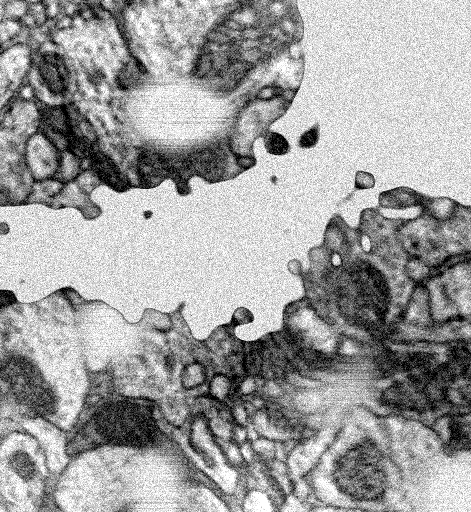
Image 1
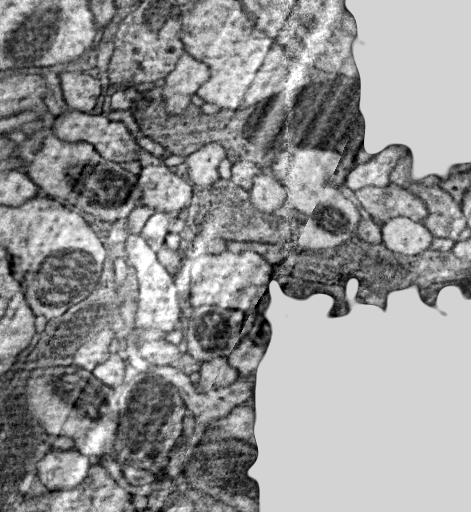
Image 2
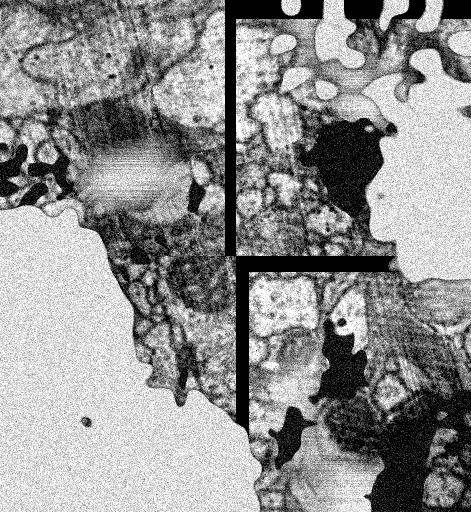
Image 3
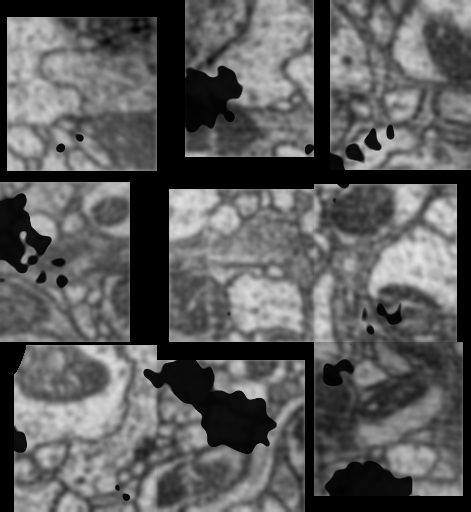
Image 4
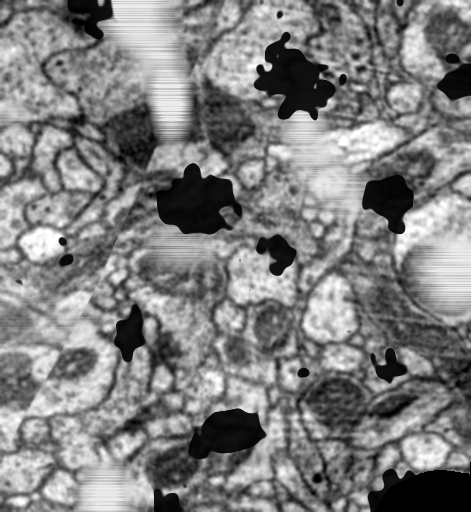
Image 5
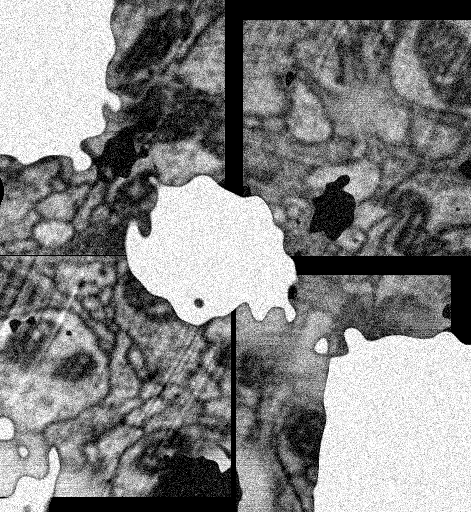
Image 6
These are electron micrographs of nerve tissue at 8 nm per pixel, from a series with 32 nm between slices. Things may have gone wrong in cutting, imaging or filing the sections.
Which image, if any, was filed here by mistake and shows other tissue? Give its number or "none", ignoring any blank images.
1

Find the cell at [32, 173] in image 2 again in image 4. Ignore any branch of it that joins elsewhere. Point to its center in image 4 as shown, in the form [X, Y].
[383, 196]

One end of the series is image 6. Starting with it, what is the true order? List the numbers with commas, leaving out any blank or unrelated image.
6, 5, 3, 4, 2

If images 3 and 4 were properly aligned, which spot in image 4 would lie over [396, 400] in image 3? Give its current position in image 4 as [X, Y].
[373, 382]

